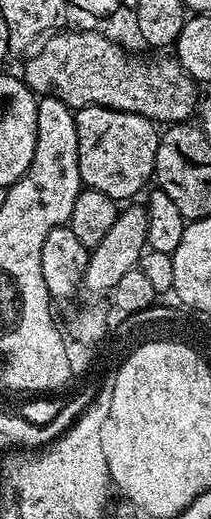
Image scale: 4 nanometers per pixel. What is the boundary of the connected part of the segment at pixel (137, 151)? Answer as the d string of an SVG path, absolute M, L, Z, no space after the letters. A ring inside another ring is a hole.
M99 105L77 110L74 122L78 136L80 179L85 188L104 191L104 195L112 200L126 203L137 198L134 196L151 184L160 136L159 130L154 130L157 129L155 122L135 113Z

